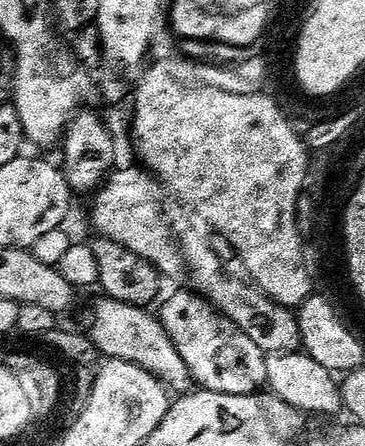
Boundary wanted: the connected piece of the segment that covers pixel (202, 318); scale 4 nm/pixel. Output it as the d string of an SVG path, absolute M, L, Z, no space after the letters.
M193 289L177 291L159 310L161 328L179 349L179 357L193 374L198 388L215 393L251 394L266 386L267 353L231 322L202 294Z

